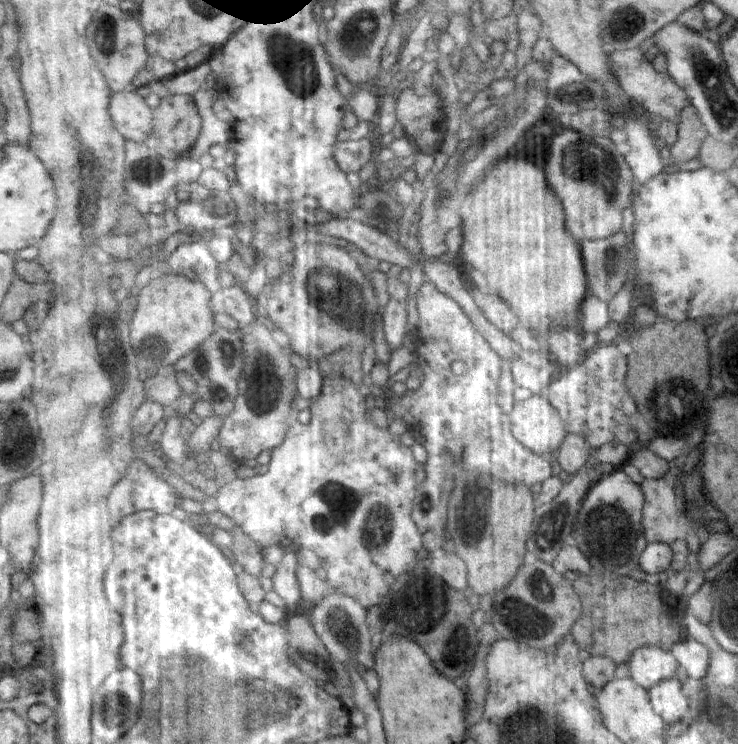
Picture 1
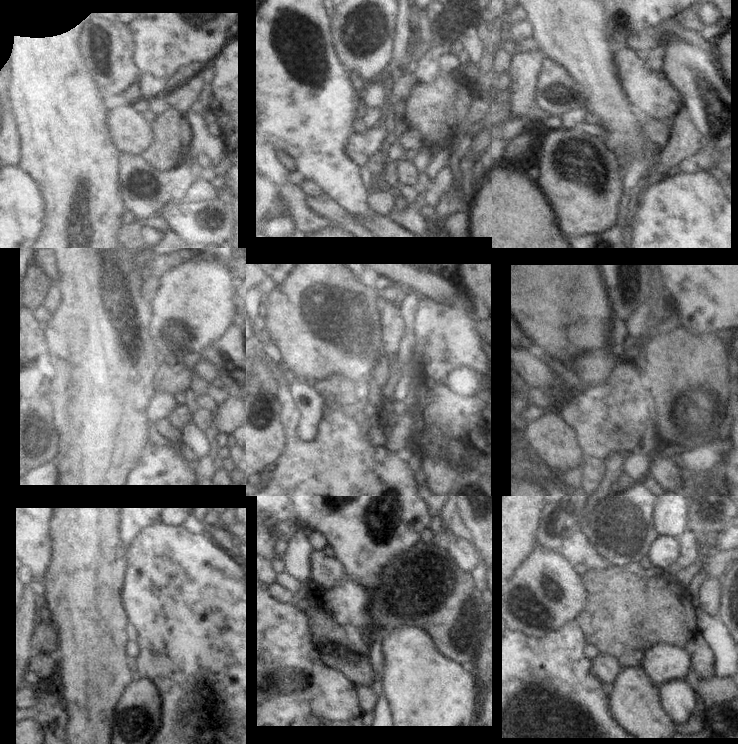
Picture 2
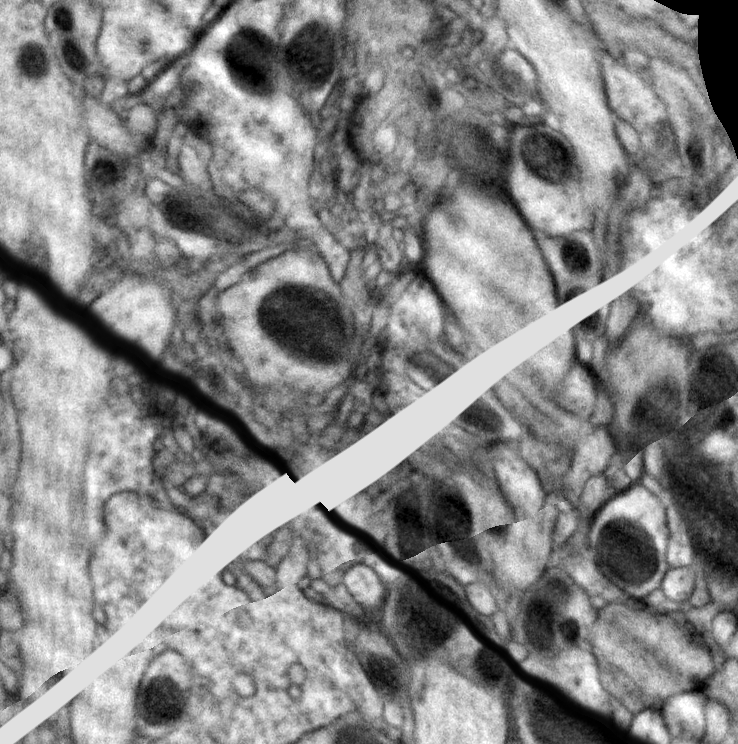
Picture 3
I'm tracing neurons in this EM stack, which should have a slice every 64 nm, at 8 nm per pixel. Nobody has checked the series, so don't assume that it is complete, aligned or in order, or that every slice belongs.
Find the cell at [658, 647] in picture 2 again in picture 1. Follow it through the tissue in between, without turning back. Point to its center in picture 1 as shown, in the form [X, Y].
[650, 665]

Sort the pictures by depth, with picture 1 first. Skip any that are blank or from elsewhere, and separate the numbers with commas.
1, 2, 3

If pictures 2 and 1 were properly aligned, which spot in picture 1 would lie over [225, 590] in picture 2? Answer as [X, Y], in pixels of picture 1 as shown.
[210, 578]

